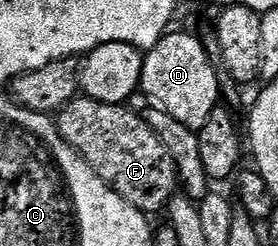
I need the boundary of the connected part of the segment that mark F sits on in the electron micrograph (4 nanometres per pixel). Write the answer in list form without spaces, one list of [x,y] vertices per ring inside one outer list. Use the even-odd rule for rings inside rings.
[[[77,96],[56,114],[58,135],[128,204],[147,216],[160,215],[179,189],[176,164],[140,115],[125,105],[113,106]]]

